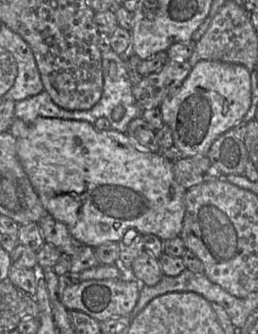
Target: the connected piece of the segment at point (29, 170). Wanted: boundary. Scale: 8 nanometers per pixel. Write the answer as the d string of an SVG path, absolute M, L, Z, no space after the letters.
M38 117L28 126L27 135L17 139L17 156L43 207L54 219L63 223L70 234L84 245L96 248L106 242L118 243L129 238L127 237L128 230L135 230L141 235L153 234L162 241L175 238L181 233L187 190L177 182L173 171L173 162L159 153L140 148L127 133L124 134L113 129L98 130L87 121Z

